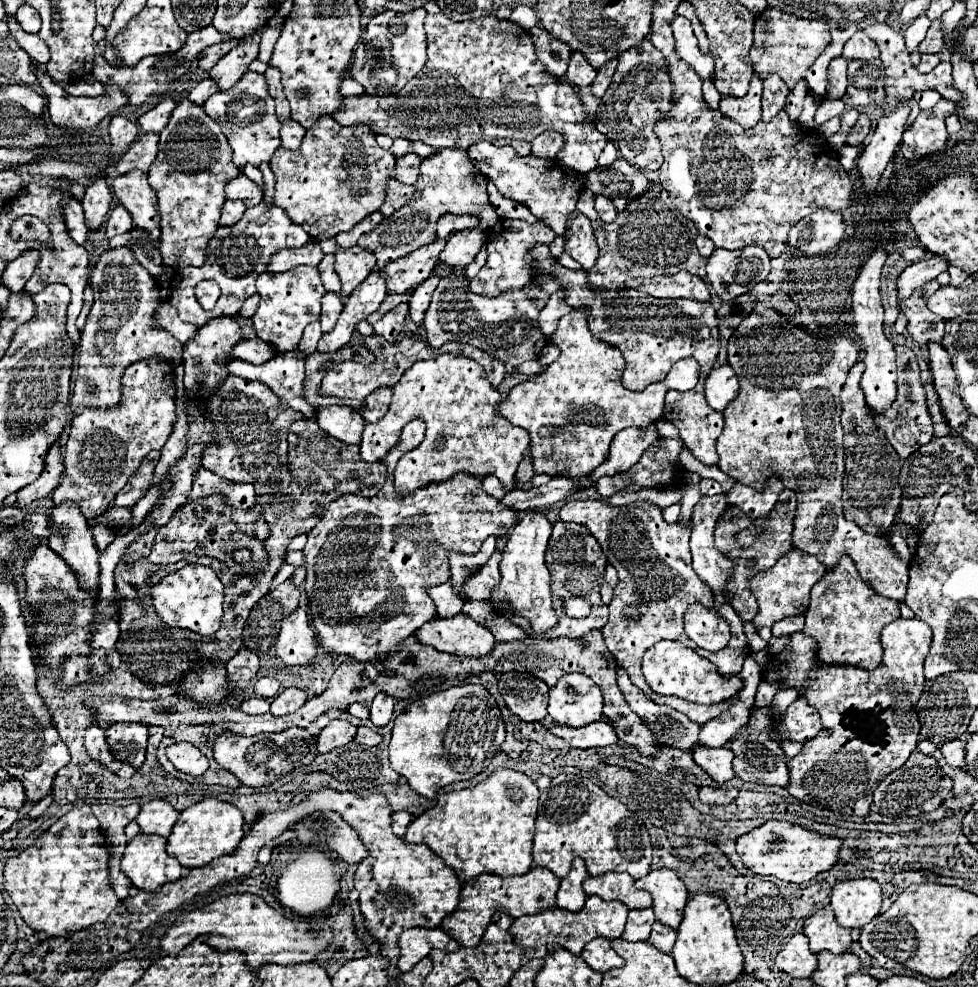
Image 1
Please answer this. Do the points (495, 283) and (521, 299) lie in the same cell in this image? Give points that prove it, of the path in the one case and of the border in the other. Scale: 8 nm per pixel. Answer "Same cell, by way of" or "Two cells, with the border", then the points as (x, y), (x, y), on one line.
Two cells, with the border (469, 290), (471, 293), (493, 298), (501, 296), (504, 292), (508, 292), (508, 290), (521, 289), (522, 286), (525, 286), (532, 280)

